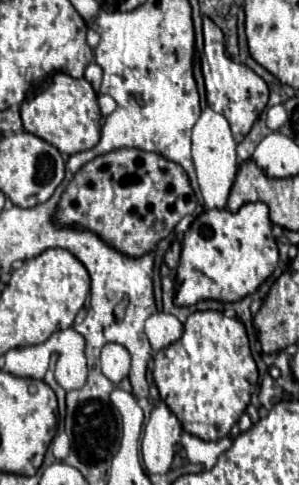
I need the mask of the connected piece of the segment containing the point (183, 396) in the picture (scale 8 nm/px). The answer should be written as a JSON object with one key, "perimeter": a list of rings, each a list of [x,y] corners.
{"perimeter":[[[195,311],[185,321],[183,337],[159,351],[153,359],[153,381],[159,389],[161,401],[177,415],[183,429],[203,441],[219,441],[229,435],[239,415],[247,409],[251,393],[257,387],[257,365],[249,351],[245,327],[239,319],[225,317],[219,311]]]}

